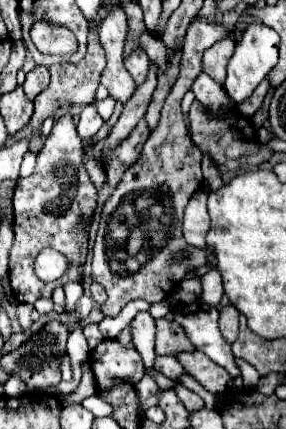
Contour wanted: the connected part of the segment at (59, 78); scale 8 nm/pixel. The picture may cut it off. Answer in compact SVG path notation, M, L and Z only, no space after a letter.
M89 33L89 47L87 47L87 55L83 61L79 61L77 65L71 65L71 63L59 63L59 65L51 65L49 71L51 71L51 83L49 87L39 93L35 97L35 113L31 117L31 121L27 123L27 127L23 131L31 133L31 131L39 131L41 123L47 119L47 117L55 117L57 111L63 107L63 105L89 105L93 99L95 99L95 89L99 85L99 75L101 71L105 69L105 53L103 53L103 47L99 43L99 35L97 33Z

